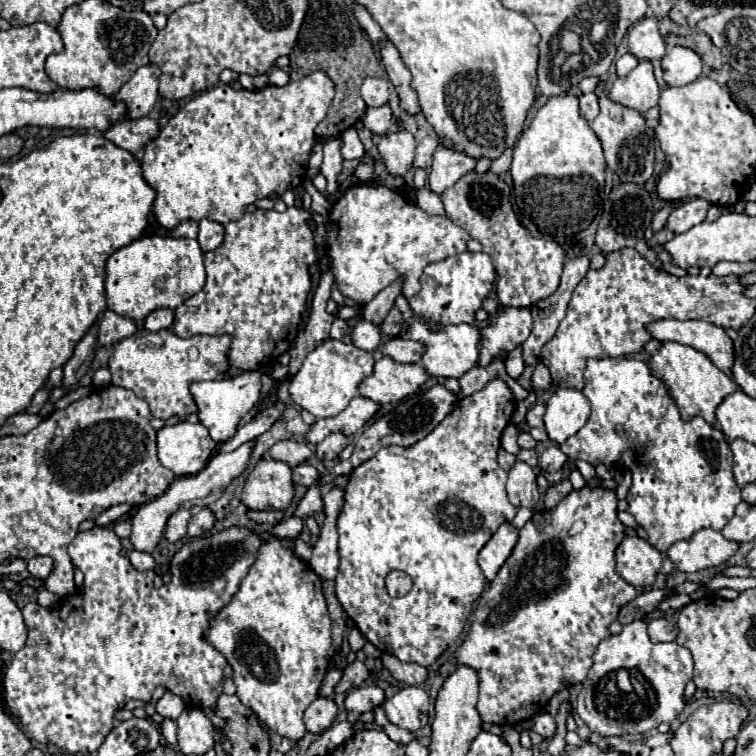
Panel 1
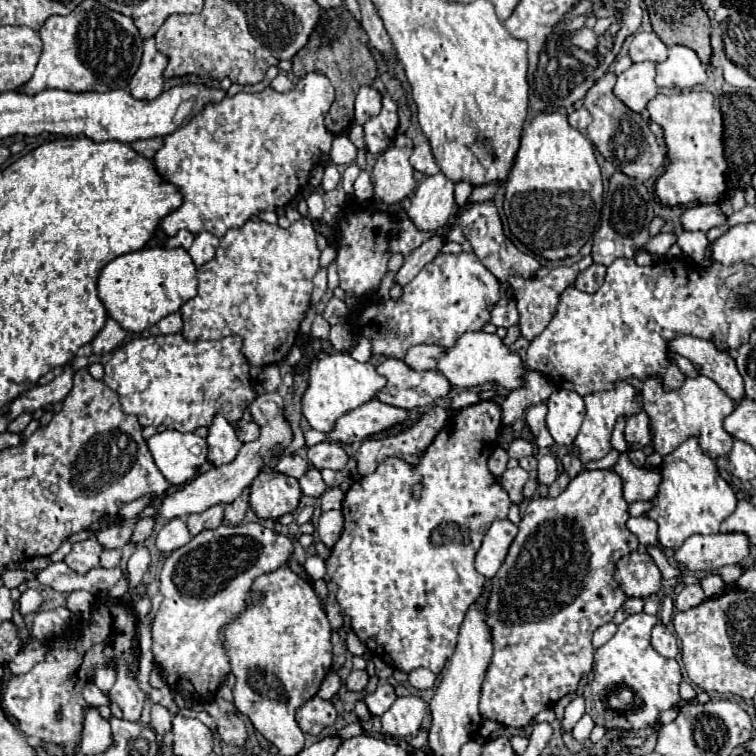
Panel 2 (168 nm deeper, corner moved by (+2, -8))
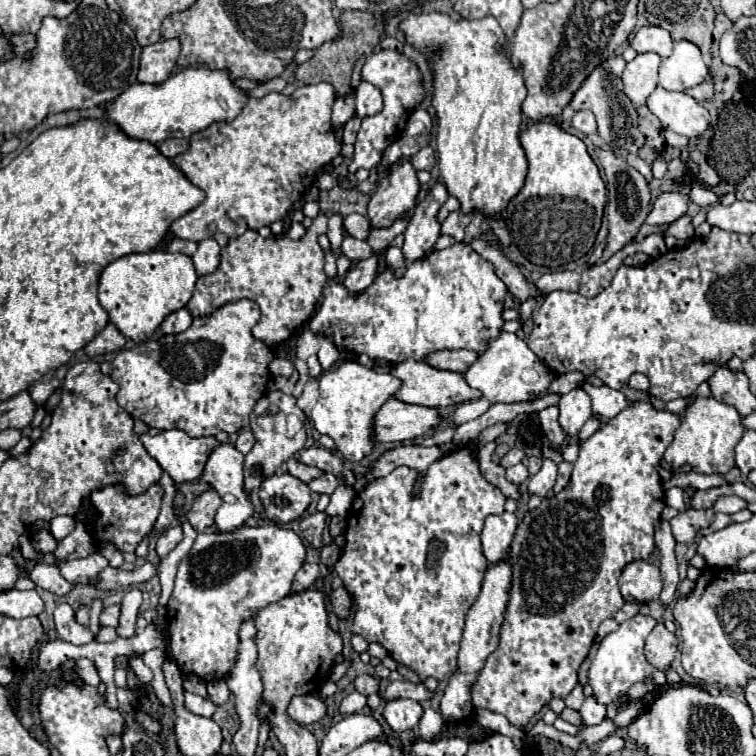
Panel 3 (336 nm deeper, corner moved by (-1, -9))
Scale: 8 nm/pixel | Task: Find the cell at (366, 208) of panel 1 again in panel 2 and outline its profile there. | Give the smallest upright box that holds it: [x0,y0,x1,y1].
[337,213,437,295]

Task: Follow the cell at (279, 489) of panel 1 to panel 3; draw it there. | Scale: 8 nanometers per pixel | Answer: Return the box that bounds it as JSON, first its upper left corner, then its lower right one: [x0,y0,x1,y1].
[258,474,310,524]

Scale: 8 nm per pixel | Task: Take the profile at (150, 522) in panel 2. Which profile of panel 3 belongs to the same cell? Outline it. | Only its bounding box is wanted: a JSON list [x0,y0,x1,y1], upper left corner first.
[90,484,162,552]

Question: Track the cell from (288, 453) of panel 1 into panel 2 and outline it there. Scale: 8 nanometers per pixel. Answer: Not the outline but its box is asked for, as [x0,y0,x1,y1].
[275,453,309,479]

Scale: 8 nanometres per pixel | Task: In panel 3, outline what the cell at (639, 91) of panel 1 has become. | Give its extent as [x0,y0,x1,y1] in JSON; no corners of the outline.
[622,52,660,108]

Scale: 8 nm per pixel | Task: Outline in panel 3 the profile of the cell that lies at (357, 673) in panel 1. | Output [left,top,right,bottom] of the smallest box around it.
[354,674,378,696]

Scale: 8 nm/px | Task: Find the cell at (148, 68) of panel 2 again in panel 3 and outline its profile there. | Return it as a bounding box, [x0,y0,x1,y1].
[138,38,180,84]

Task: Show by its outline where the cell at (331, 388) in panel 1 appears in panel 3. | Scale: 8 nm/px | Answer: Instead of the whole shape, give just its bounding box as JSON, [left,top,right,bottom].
[310,362,400,462]

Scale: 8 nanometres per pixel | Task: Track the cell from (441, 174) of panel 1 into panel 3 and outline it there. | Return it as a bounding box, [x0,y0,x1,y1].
[402,184,448,262]

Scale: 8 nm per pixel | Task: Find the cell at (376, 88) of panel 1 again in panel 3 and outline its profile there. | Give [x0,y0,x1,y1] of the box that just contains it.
[356,82,382,118]

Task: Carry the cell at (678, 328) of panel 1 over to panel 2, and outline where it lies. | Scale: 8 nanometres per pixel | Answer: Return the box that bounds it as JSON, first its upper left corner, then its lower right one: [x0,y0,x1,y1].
[669,337,745,403]

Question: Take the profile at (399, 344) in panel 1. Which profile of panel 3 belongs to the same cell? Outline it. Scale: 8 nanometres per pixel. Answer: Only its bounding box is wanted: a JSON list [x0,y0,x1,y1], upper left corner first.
[424,350,476,372]

